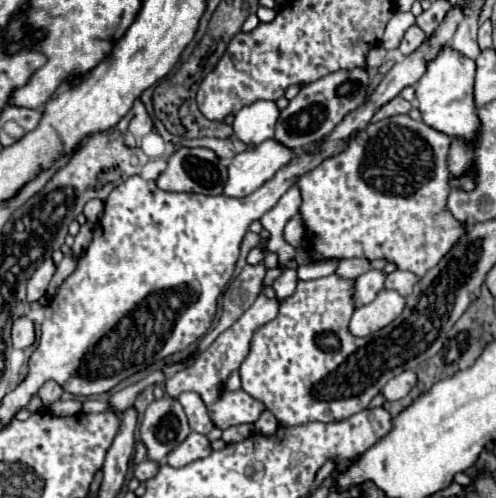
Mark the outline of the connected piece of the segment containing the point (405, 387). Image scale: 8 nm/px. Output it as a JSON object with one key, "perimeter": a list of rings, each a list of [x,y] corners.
{"perimeter":[[[404,370],[402,374],[398,374],[396,378],[392,378],[392,380],[382,388],[382,394],[386,396],[388,402],[400,400],[400,398],[404,398],[404,396],[416,386],[416,382],[418,382],[416,372],[414,372],[414,370]]]}

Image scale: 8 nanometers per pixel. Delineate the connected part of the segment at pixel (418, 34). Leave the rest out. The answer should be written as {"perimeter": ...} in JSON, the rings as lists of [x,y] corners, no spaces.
{"perimeter":[[[412,26],[412,28],[408,28],[408,32],[404,34],[404,40],[402,40],[402,44],[400,44],[400,52],[408,56],[408,54],[414,52],[424,40],[426,40],[424,30],[418,28],[418,26]]]}

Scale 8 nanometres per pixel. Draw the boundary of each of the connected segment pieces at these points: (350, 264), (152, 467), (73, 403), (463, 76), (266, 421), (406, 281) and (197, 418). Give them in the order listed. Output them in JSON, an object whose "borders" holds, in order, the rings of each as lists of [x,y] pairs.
{"borders":[[[[348,258],[348,260],[340,262],[336,272],[342,278],[358,278],[358,276],[362,276],[362,272],[368,272],[368,270],[370,270],[368,258]]],[[[144,460],[136,466],[134,470],[134,476],[140,480],[140,482],[146,482],[150,476],[154,476],[158,472],[158,464],[152,462],[152,460]]],[[[56,400],[54,404],[48,406],[48,412],[52,416],[74,416],[82,408],[80,400]]],[[[446,48],[446,52],[442,52],[442,56],[438,56],[434,64],[430,64],[426,76],[422,76],[422,80],[418,80],[416,84],[418,110],[422,114],[422,120],[430,128],[464,142],[476,140],[480,132],[480,120],[474,106],[474,72],[476,72],[474,60],[458,56],[458,52],[454,52],[452,48]]],[[[264,410],[264,412],[260,414],[260,418],[254,422],[254,428],[256,428],[258,432],[266,434],[266,436],[274,434],[274,428],[276,428],[276,426],[278,426],[278,420],[274,418],[274,414],[272,414],[270,410]]],[[[394,270],[392,274],[388,274],[386,278],[386,288],[396,290],[402,296],[408,296],[414,288],[414,284],[418,282],[418,276],[414,276],[412,272],[404,272],[404,270]]],[[[182,392],[178,396],[178,402],[184,406],[186,416],[188,416],[188,422],[190,422],[190,428],[194,432],[208,434],[214,428],[214,422],[210,418],[210,412],[208,412],[206,404],[202,402],[200,394],[196,394],[196,392]]]]}

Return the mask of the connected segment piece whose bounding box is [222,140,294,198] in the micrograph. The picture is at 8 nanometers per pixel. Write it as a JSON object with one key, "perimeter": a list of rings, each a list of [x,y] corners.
{"perimeter":[[[266,140],[256,150],[246,150],[234,156],[228,166],[228,180],[222,194],[230,198],[244,198],[252,194],[292,158],[294,150],[278,144],[276,140]]]}

